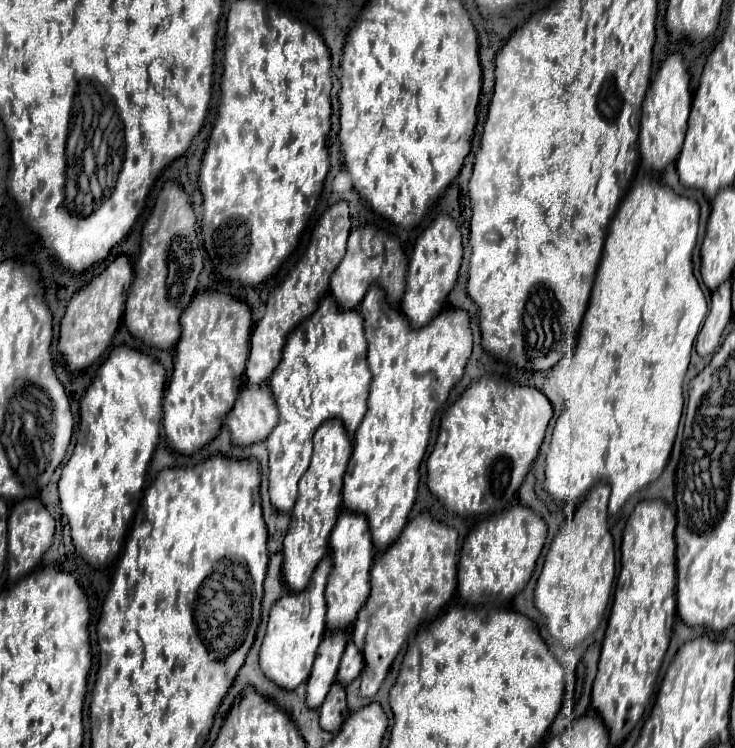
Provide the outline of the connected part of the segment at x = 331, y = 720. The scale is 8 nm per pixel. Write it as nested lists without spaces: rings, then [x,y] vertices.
[[[333,682],[333,686],[327,692],[325,702],[319,708],[321,714],[321,726],[323,730],[337,732],[337,728],[343,724],[343,718],[347,718],[347,696],[345,696],[345,686],[339,682]]]

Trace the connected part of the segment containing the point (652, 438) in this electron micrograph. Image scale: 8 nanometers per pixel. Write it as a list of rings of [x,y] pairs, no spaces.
[[[641,176],[633,180],[633,186],[629,188],[629,192],[625,194],[625,198],[621,200],[609,230],[607,230],[607,238],[605,238],[605,246],[603,246],[603,254],[601,254],[601,262],[597,268],[597,276],[593,282],[593,290],[591,290],[591,298],[589,298],[589,306],[587,312],[583,316],[581,328],[579,328],[579,338],[577,338],[577,346],[573,356],[569,358],[569,370],[565,372],[563,382],[559,384],[559,394],[563,398],[563,412],[553,428],[551,434],[551,444],[549,444],[549,452],[547,452],[547,460],[545,460],[545,490],[553,496],[553,498],[561,498],[561,500],[581,500],[589,488],[599,482],[599,480],[607,480],[611,484],[611,498],[609,498],[609,514],[615,516],[617,510],[625,504],[625,500],[635,494],[637,490],[645,488],[647,484],[651,484],[653,480],[659,478],[659,474],[663,472],[669,454],[671,454],[671,446],[677,434],[677,426],[681,420],[681,412],[683,412],[683,378],[689,366],[689,356],[691,356],[691,348],[693,342],[701,330],[701,324],[707,316],[707,300],[699,288],[697,278],[693,276],[693,262],[691,262],[691,254],[697,242],[697,228],[699,228],[699,206],[695,200],[685,198],[675,194],[671,188],[667,188],[659,178],[655,176]]]

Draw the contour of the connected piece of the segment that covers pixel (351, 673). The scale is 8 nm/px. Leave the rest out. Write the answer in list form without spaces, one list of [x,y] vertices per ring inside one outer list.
[[[349,642],[347,648],[345,648],[345,654],[343,654],[343,658],[341,658],[341,664],[339,664],[337,680],[347,686],[349,682],[353,682],[353,680],[361,674],[363,666],[365,666],[363,650],[359,650],[353,642]]]

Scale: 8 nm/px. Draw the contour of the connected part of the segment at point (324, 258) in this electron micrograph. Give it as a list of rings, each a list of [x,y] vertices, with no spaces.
[[[337,202],[325,214],[321,216],[319,224],[314,230],[311,242],[303,258],[297,262],[297,266],[287,274],[287,278],[277,284],[265,304],[265,314],[263,318],[255,324],[253,334],[251,334],[251,352],[247,358],[247,382],[267,382],[273,374],[273,370],[279,364],[281,350],[285,344],[287,334],[303,320],[307,318],[313,310],[315,304],[319,302],[321,294],[329,290],[329,278],[335,270],[335,266],[343,260],[345,254],[345,244],[347,236],[351,232],[351,220],[349,220],[349,204],[347,202]]]

